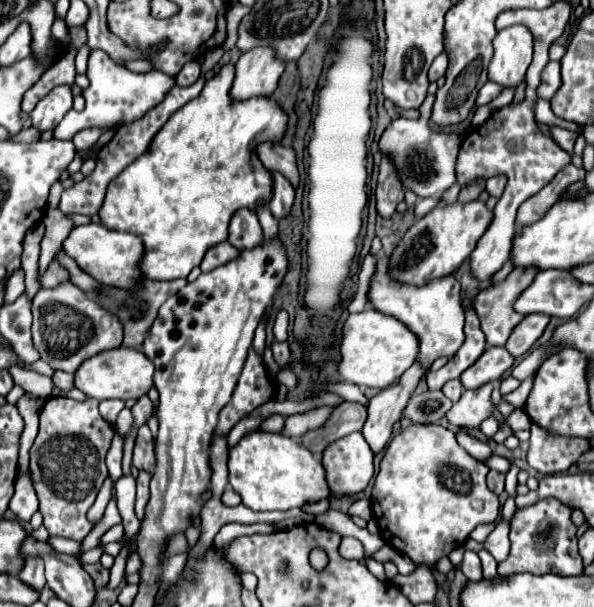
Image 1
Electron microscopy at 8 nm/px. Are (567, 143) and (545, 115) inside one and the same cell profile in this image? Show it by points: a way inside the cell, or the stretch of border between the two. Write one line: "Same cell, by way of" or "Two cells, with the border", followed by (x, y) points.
Two cells, with the border (548, 126), (559, 126), (560, 128), (565, 128), (566, 130), (571, 130), (572, 132), (579, 133)

